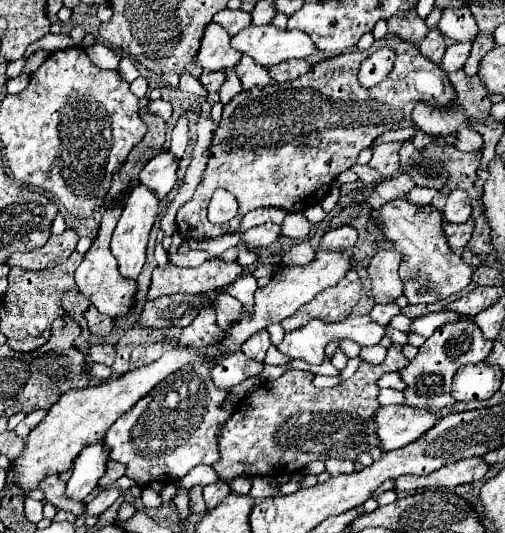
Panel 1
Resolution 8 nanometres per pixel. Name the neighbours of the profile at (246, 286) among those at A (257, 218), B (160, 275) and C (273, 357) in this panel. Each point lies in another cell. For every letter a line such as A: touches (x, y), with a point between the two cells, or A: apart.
A: apart
B: touches (230, 283)
C: apart

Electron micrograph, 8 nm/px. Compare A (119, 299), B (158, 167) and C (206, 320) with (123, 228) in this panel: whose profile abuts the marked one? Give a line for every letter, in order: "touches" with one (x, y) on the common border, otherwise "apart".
A: touches (110, 249)
B: touches (149, 189)
C: apart

